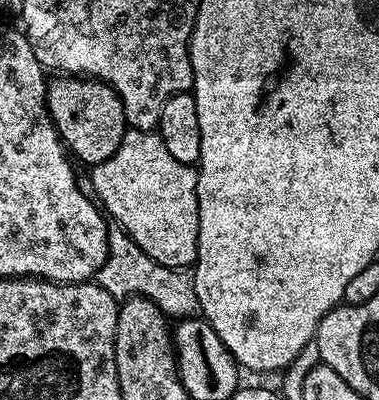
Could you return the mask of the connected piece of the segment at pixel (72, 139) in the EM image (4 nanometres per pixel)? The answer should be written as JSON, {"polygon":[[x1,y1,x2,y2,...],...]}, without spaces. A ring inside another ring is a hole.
{"polygon":[[58,74,46,85,46,105,62,143,86,166,104,162,104,158,112,158,112,154,116,154,128,125,126,108,112,86,103,80]]}

